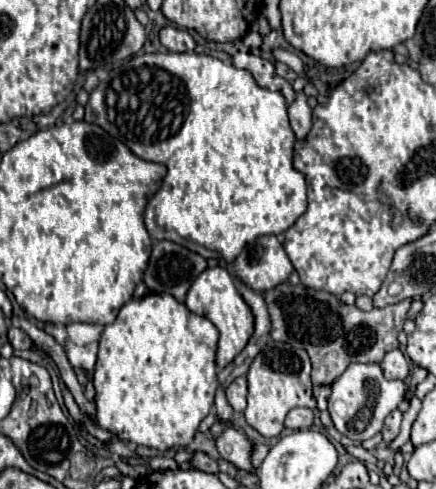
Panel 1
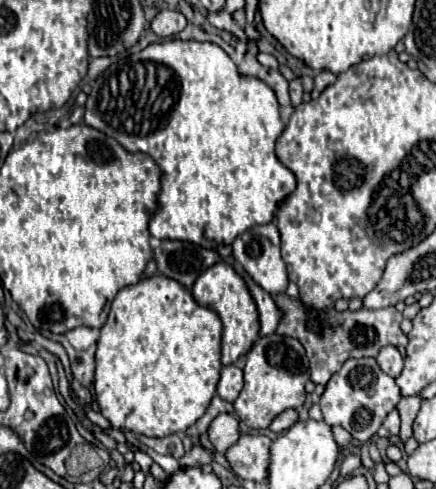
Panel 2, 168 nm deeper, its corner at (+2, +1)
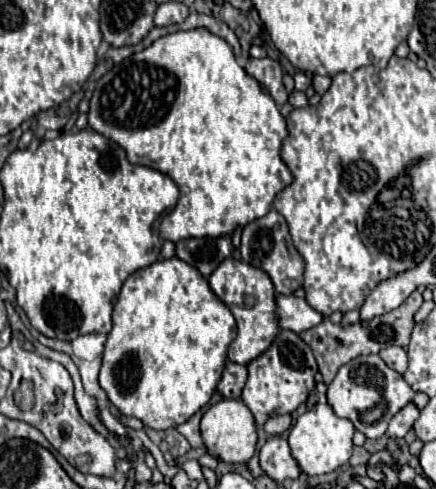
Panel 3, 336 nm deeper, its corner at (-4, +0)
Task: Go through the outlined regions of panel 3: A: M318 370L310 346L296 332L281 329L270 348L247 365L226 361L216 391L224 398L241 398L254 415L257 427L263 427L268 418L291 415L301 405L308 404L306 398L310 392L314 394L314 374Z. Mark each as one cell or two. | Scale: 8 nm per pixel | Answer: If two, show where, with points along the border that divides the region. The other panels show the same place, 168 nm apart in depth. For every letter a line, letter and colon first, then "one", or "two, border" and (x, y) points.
A: two, border (247, 365), (247, 377), (241, 389), (241, 397)

